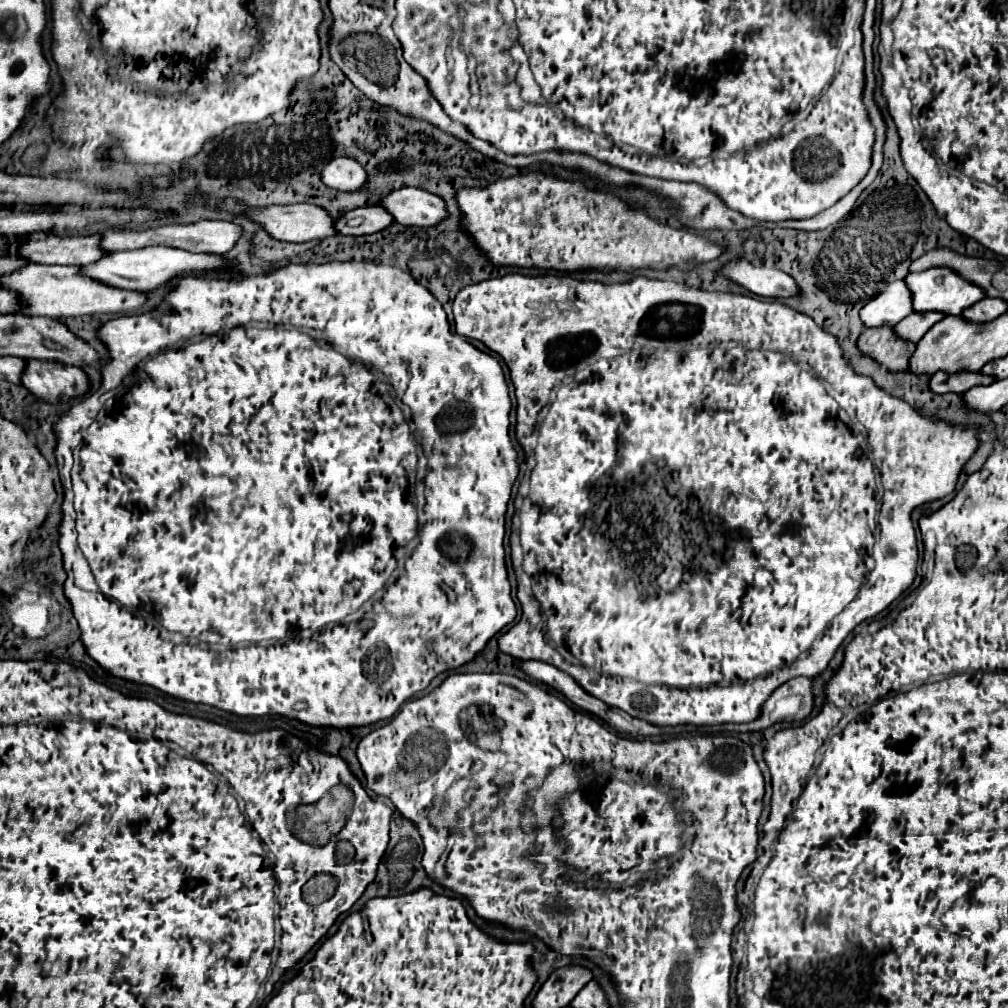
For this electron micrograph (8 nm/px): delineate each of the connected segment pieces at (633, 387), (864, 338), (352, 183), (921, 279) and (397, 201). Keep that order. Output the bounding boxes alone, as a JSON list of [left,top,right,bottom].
[[452,274,978,726],[856,326,916,372],[320,156,368,192],[904,268,984,316],[380,186,448,226]]

